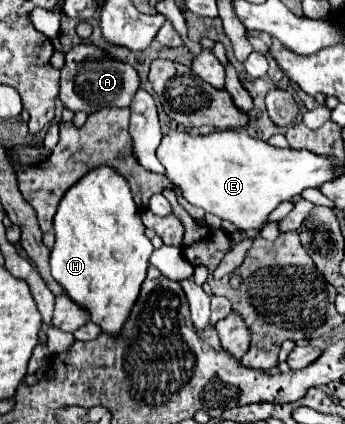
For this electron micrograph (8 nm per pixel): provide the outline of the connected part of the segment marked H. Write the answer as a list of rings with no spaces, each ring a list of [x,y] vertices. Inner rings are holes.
[[[94,168],[82,176],[60,200],[54,216],[56,242],[50,254],[50,268],[66,294],[90,312],[90,320],[108,334],[120,332],[140,284],[146,278],[148,258],[154,250],[146,238],[140,210],[132,200],[128,182],[114,168]]]

